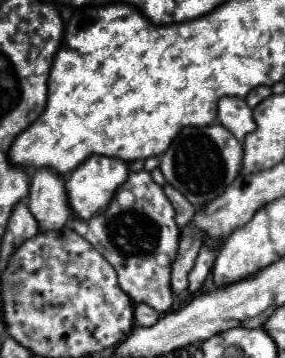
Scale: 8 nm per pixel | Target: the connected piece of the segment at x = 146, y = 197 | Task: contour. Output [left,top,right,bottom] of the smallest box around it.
[70,172,180,314]

